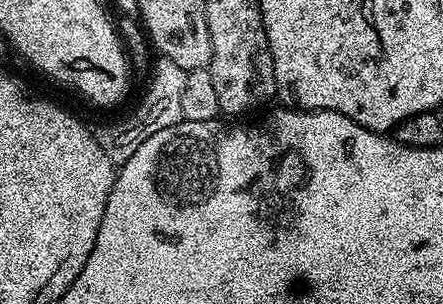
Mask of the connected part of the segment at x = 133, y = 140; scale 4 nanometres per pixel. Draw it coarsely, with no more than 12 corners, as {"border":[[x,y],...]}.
{"border":[[156,61],[128,118],[94,131],[101,152],[125,163],[149,135],[180,121],[187,71]]}

